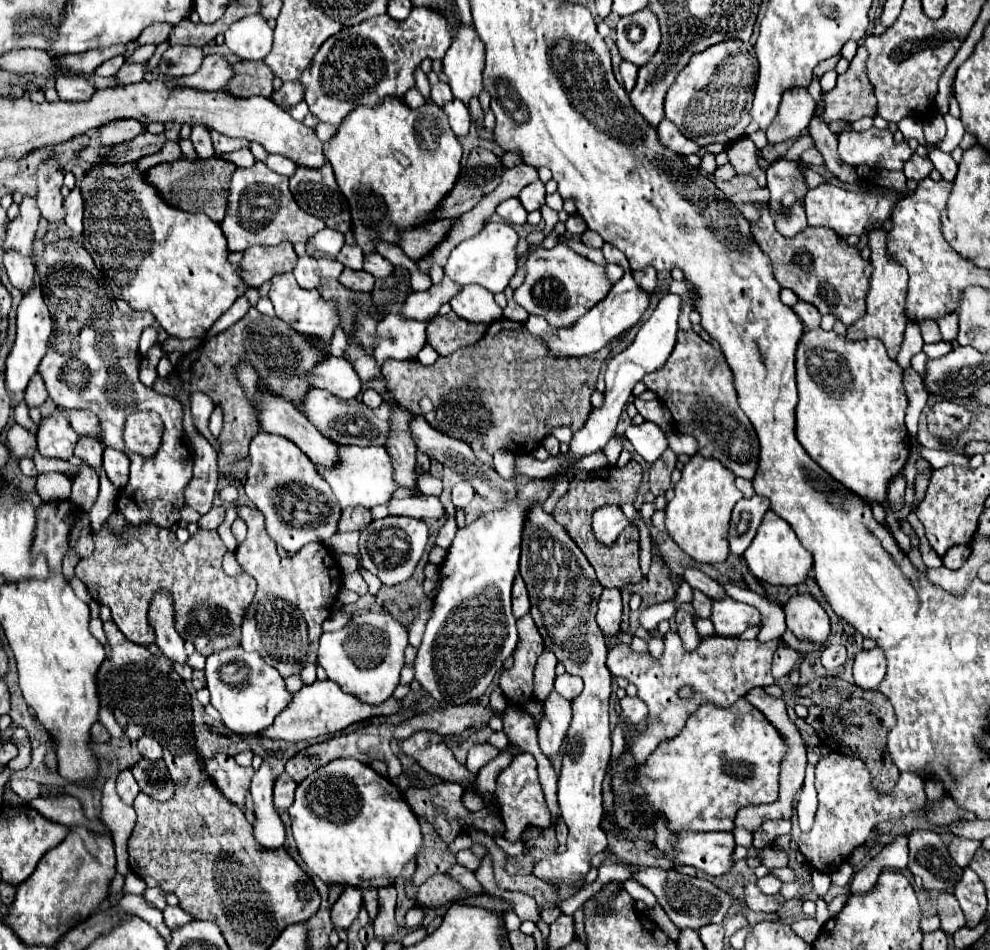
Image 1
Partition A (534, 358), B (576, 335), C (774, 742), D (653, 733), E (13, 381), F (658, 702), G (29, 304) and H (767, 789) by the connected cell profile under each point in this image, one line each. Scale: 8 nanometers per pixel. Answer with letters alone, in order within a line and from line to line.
A
B
C H
D F
E G

